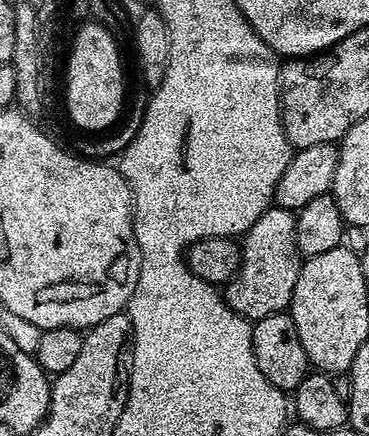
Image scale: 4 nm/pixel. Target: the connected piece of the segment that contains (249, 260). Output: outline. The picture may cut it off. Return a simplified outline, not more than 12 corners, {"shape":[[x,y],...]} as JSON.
{"shape":[[270,207],[243,234],[224,299],[253,323],[291,306],[296,213]]}

